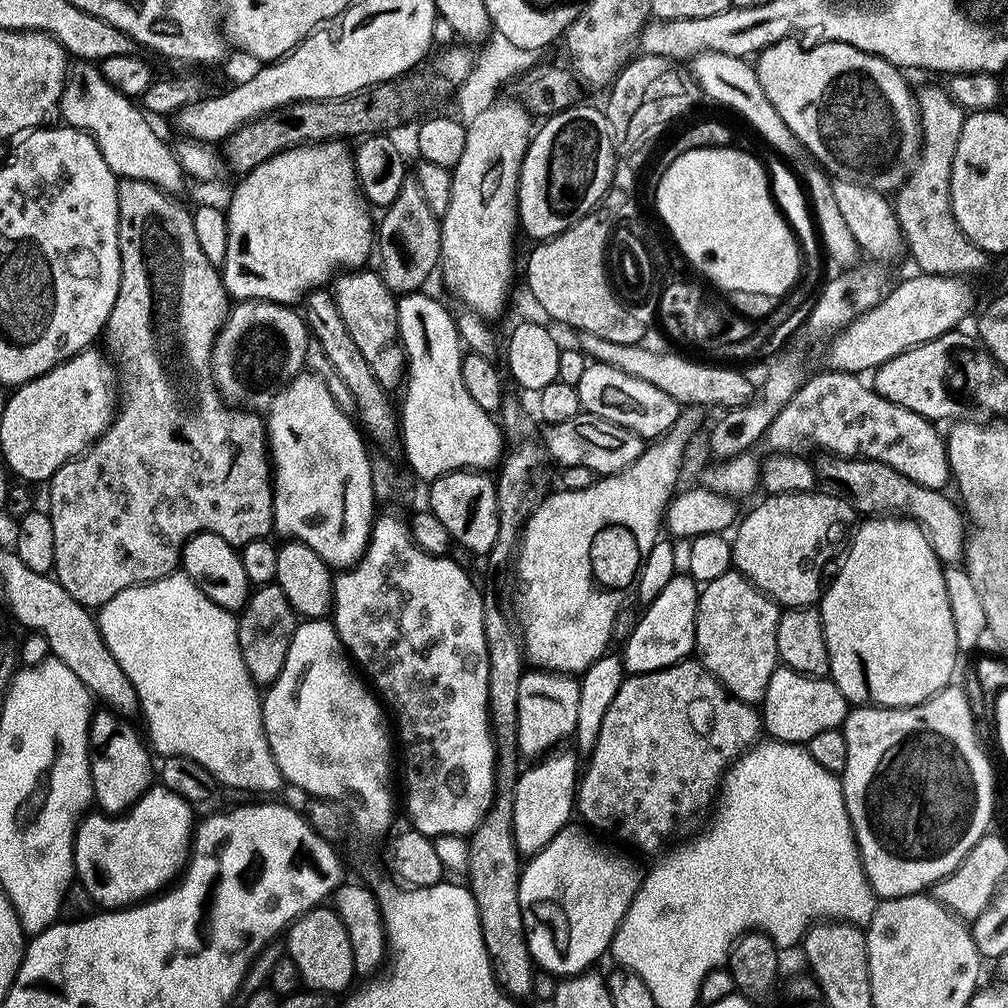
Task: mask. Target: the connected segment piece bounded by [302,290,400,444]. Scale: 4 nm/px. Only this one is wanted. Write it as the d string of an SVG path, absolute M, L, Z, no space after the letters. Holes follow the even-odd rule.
M313 290L302 301L302 315L310 329L314 340L320 344L328 361L334 366L338 378L346 382L346 390L350 390L354 401L354 410L360 414L359 421L367 435L380 444L397 443L400 436L400 421L394 400L388 397L389 389L382 382L378 382L378 374L370 370L362 350L354 343L350 330L346 330L346 322L342 322L342 314L336 305L336 298L328 290ZM304 307L304 308L303 308ZM364 422L364 424L363 424Z

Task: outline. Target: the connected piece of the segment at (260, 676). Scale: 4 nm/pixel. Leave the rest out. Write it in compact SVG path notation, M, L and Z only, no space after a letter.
M276 583L259 585L249 595L243 608L238 612L238 642L242 650L242 658L246 662L246 670L257 686L273 684L286 662L286 654L290 650L292 635L298 623L298 615L291 602L282 594L282 586Z

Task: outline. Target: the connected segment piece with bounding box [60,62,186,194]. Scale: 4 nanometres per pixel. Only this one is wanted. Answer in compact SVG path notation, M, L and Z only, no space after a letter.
M76 62L69 67L68 78L64 82L60 99L60 116L67 127L88 133L88 137L98 146L102 158L106 158L106 166L110 166L110 170L117 178L145 180L158 185L162 191L169 194L179 193L179 188L186 183L184 171L175 151L169 145L167 148L163 138L152 129L153 121L145 115L141 105L134 102L133 97L124 96L118 90L114 90L114 86L107 84L95 63Z

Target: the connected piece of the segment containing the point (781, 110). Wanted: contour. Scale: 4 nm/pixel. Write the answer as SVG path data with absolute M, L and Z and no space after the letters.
M799 39L774 42L760 51L754 60L758 80L774 110L824 172L838 180L873 188L875 192L895 193L916 163L922 139L920 112L916 109L913 89L908 89L904 81L905 73L881 56L837 40L816 42L813 48L803 48L796 40Z

